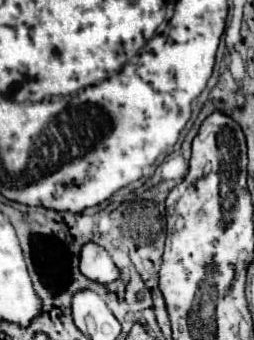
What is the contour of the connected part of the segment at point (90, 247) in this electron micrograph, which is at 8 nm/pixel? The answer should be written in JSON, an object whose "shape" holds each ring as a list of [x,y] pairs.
{"shape":[[[85,243],[81,247],[79,269],[87,279],[97,283],[111,283],[119,277],[119,269],[111,261],[109,253],[95,243]]]}

